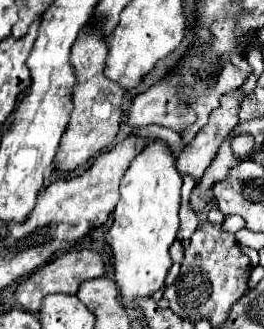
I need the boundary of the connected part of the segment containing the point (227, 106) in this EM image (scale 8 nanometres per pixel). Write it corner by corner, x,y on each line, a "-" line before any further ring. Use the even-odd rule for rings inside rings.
233,89
221,97
219,109
209,115
207,125
185,147
181,157
177,157
177,169
181,175
189,173
195,179
201,179
223,137
227,137
231,129
239,123
239,109
243,99
245,95
241,95
241,89

